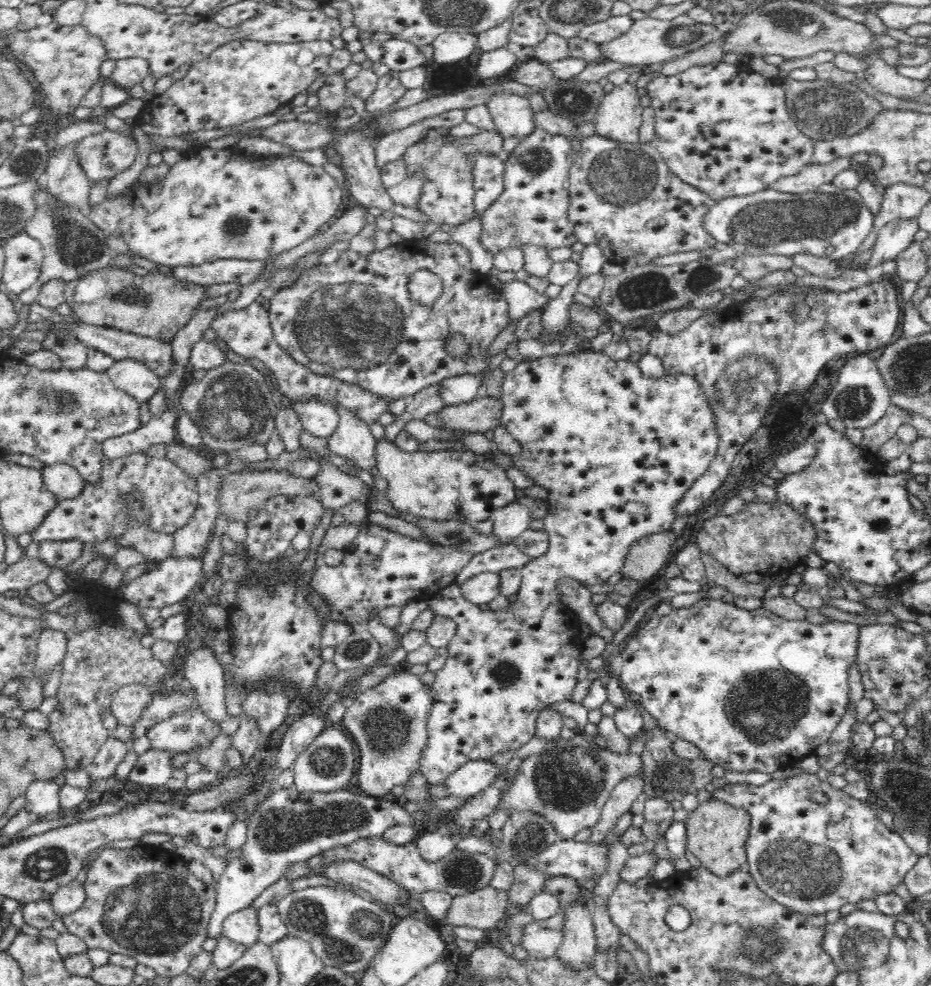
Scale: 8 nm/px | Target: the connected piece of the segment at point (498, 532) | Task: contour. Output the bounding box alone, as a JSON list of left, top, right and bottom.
[490,502,531,544]

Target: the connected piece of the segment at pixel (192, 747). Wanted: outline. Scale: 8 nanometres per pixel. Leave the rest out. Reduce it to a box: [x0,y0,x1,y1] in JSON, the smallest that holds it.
[147,702,222,755]

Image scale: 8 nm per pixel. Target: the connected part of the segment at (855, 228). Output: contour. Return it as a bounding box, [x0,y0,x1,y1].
[702,183,875,262]

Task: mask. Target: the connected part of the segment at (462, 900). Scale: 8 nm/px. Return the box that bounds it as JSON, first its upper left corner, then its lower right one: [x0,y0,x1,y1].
[446,885,509,931]

